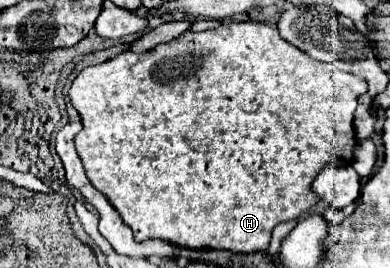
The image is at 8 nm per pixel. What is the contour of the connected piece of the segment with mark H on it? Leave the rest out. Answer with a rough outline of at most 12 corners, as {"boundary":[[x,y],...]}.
{"boundary":[[247,20],[87,66],[137,242],[255,252],[365,80]]}

